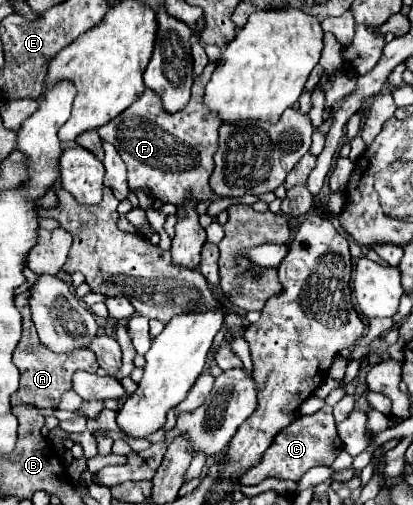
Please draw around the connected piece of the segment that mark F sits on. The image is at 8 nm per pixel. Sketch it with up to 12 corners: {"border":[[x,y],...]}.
{"border":[[205,85],[167,115],[145,91],[97,129],[125,161],[129,187],[183,203],[211,195],[221,121]]}

